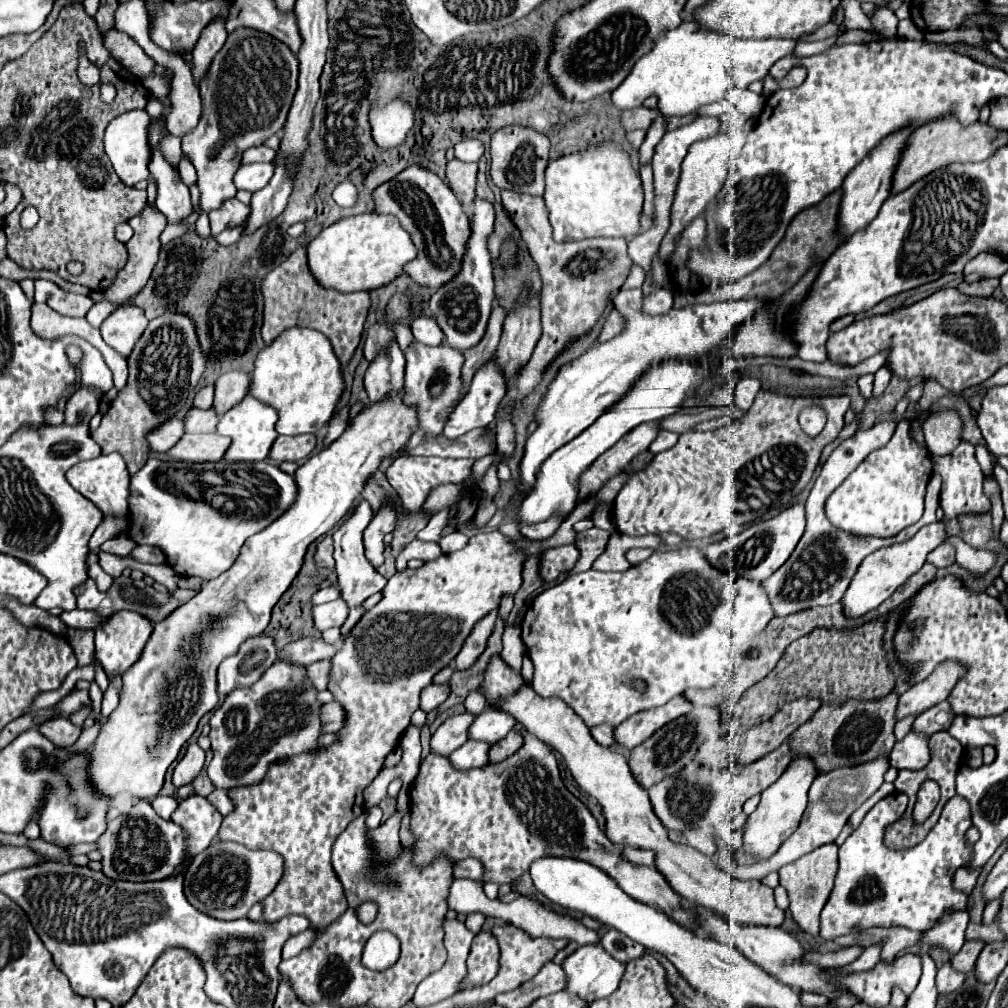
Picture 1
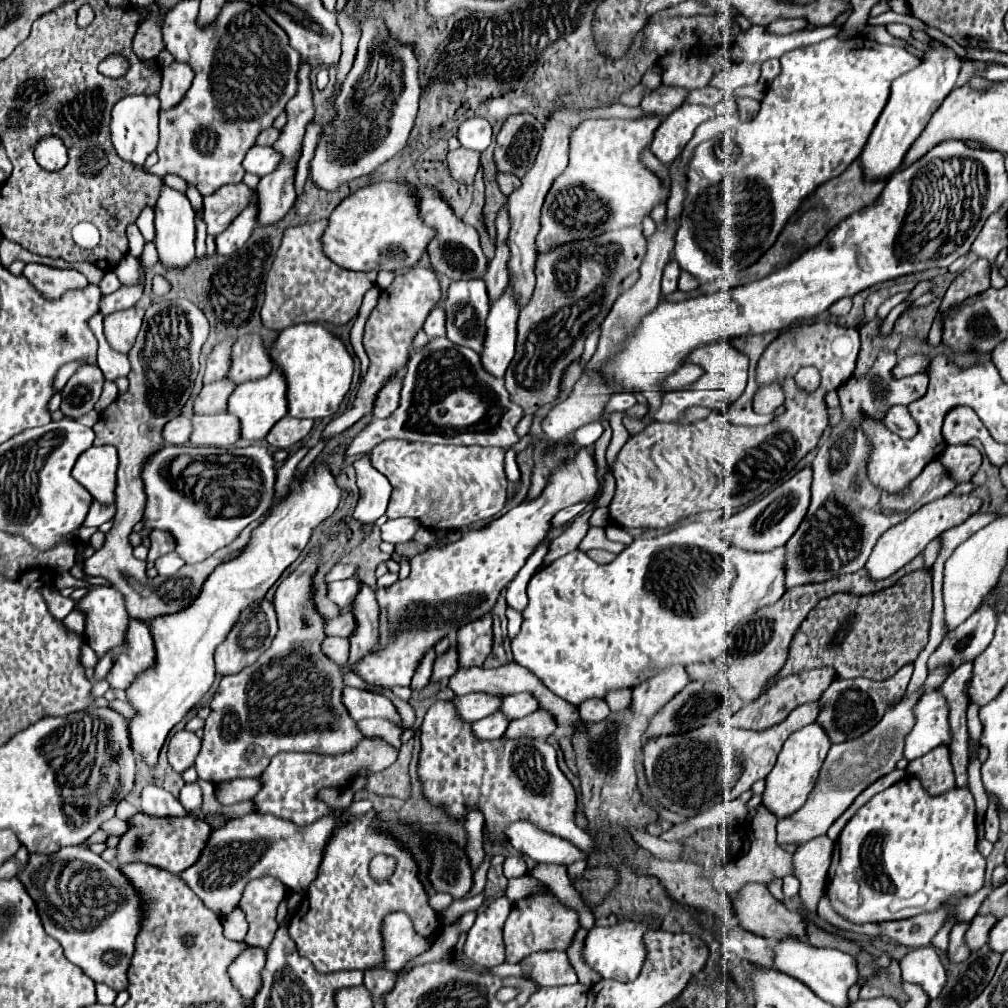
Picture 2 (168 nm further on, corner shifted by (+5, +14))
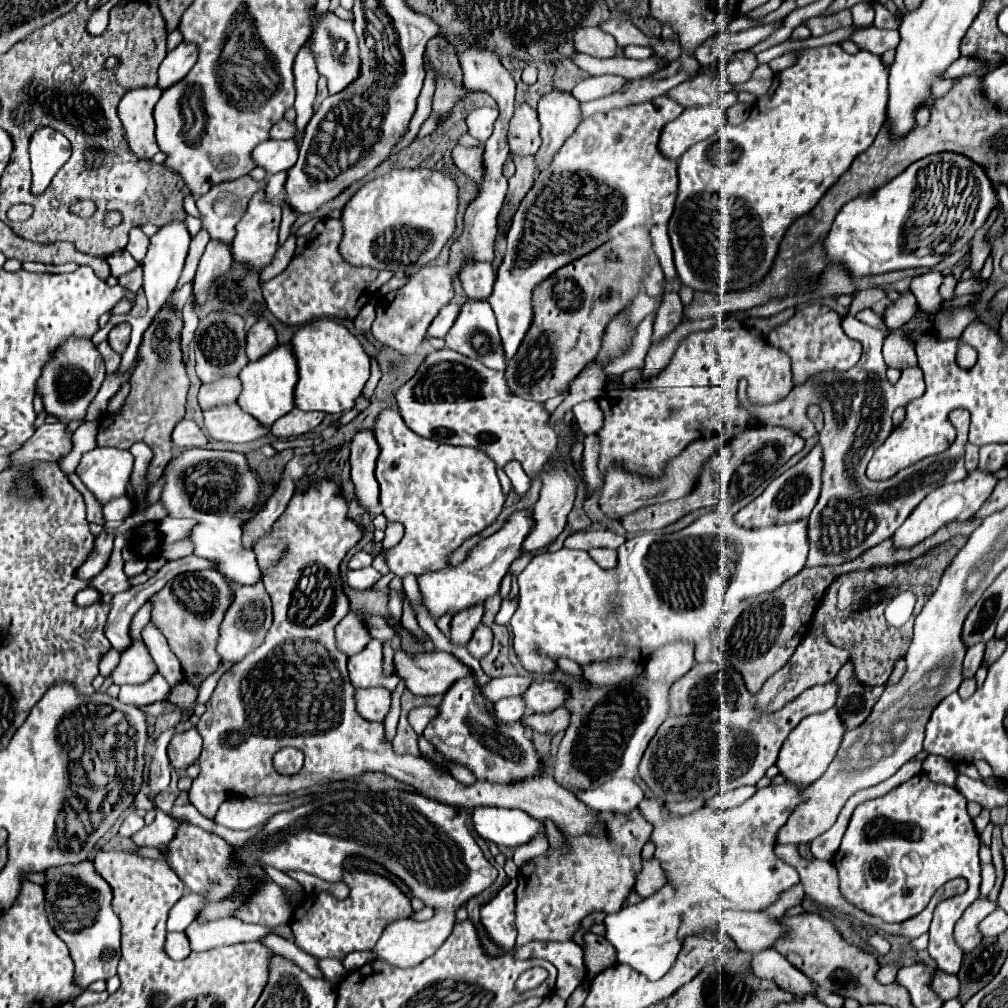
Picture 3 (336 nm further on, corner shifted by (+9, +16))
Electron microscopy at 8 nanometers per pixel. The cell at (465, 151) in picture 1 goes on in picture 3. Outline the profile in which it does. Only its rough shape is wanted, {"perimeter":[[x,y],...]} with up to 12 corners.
{"perimeter":[[479,108],[467,116],[469,134],[483,144],[499,110]]}

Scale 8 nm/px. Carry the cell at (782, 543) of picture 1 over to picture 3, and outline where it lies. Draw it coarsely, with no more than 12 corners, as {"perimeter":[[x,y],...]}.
{"perimeter":[[823,448],[775,478],[737,512],[763,528],[809,516],[821,492]]}

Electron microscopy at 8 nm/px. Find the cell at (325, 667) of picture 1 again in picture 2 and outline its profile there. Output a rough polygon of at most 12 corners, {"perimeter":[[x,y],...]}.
{"perimeter":[[325,638],[323,654],[337,666],[349,658],[347,638]]}

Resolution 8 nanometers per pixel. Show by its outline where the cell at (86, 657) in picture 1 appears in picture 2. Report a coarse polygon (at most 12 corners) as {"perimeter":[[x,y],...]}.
{"perimeter":[[89,644],[81,646],[79,664],[85,668],[95,668],[97,656]]}

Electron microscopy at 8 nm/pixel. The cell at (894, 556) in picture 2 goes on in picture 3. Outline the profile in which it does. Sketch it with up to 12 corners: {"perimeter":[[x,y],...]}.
{"perimeter":[[975,468],[933,490],[891,536],[911,548],[969,520],[999,478]]}

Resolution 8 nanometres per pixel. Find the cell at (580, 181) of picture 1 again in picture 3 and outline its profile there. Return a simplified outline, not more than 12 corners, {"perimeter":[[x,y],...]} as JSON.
{"perimeter":[[685,108],[583,120],[519,202],[489,304],[507,360],[543,280],[668,231]]}

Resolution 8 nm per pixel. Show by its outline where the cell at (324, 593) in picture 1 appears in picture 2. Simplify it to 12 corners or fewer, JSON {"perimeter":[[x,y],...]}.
{"perimeter":[[337,564],[325,576],[325,582],[345,580],[355,574],[355,566]]}

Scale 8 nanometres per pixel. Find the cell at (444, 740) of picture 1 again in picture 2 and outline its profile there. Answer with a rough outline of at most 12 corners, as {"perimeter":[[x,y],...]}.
{"perimeter":[[491,694],[455,696],[451,702],[463,722],[477,722],[499,708]]}

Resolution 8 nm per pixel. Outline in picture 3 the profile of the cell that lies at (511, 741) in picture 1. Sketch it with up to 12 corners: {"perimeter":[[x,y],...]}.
{"perimeter":[[561,708],[523,718],[537,732],[567,730],[571,712]]}

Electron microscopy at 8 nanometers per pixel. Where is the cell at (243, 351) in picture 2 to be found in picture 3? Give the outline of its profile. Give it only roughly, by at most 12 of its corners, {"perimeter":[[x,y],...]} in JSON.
{"perimeter":[[259,320],[247,334],[247,356],[257,360],[277,346],[267,320]]}

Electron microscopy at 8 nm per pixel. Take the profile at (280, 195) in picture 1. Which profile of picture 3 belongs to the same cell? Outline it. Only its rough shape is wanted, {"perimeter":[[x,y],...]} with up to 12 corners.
{"perimeter":[[207,244],[193,278],[195,308],[231,268],[227,244]]}

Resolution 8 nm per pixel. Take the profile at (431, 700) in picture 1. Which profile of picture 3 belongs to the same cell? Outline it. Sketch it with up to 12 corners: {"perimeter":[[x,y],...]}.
{"perimeter":[[483,604],[453,616],[451,642],[467,644],[481,624]]}

